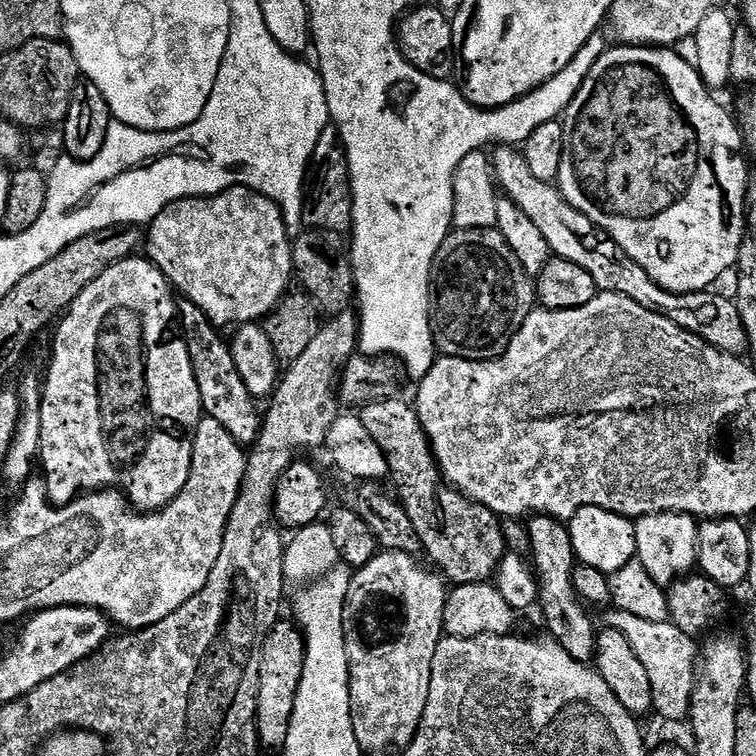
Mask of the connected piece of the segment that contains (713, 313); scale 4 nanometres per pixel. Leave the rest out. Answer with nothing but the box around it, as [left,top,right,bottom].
[490,147,747,356]

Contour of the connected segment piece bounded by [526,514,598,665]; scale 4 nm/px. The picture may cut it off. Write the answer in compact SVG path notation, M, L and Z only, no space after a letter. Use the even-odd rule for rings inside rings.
M536 514L527 521L526 527L531 544L530 560L538 581L538 609L544 615L544 624L548 627L547 635L556 640L558 646L562 646L562 650L570 654L570 658L591 665L596 658L598 628L597 625L592 625L592 620L588 617L589 609L575 592L572 571L578 561L572 545L572 535L568 533L568 524L555 520L552 516Z

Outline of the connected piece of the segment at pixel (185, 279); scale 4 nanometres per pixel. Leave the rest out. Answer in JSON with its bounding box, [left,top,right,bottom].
[146,188,294,326]

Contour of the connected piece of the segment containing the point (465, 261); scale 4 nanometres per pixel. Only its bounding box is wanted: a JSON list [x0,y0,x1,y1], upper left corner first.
[430,242,538,360]

